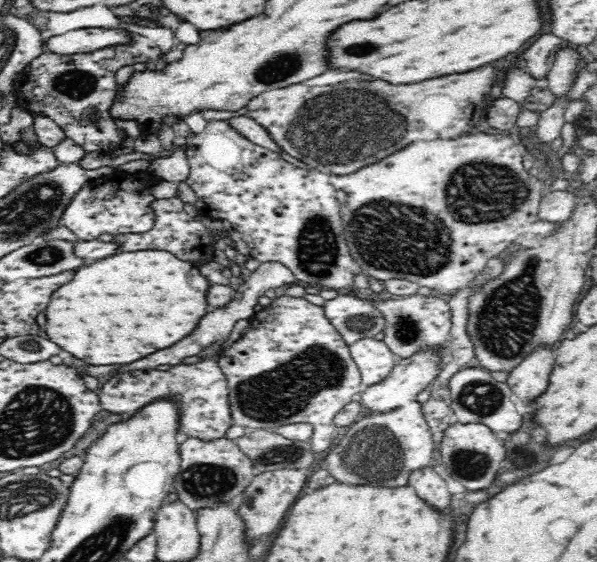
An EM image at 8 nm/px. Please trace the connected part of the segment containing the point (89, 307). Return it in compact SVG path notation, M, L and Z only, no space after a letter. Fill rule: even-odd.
M166 250L123 252L81 268L69 284L61 286L44 310L47 324L43 329L51 342L87 364L131 364L161 348L169 348L195 330L197 322L207 312L205 294L209 284L207 278L199 274L199 267L177 260Z

